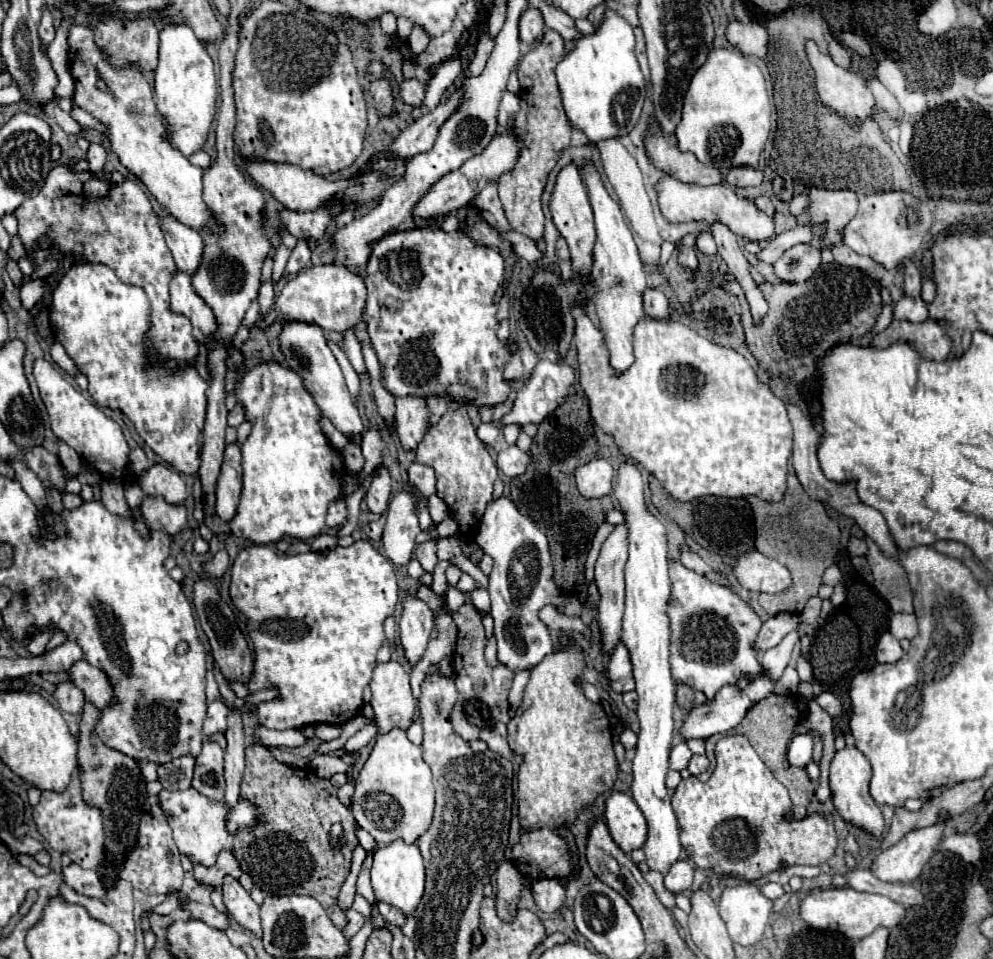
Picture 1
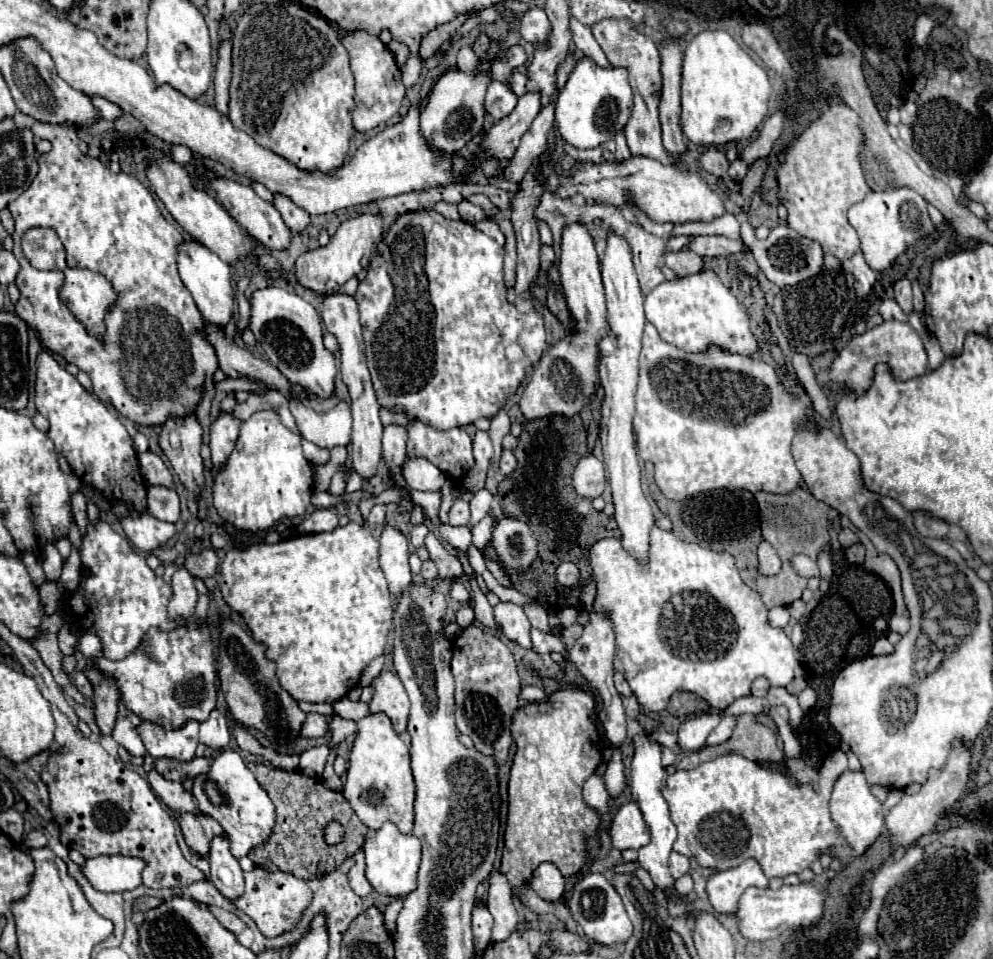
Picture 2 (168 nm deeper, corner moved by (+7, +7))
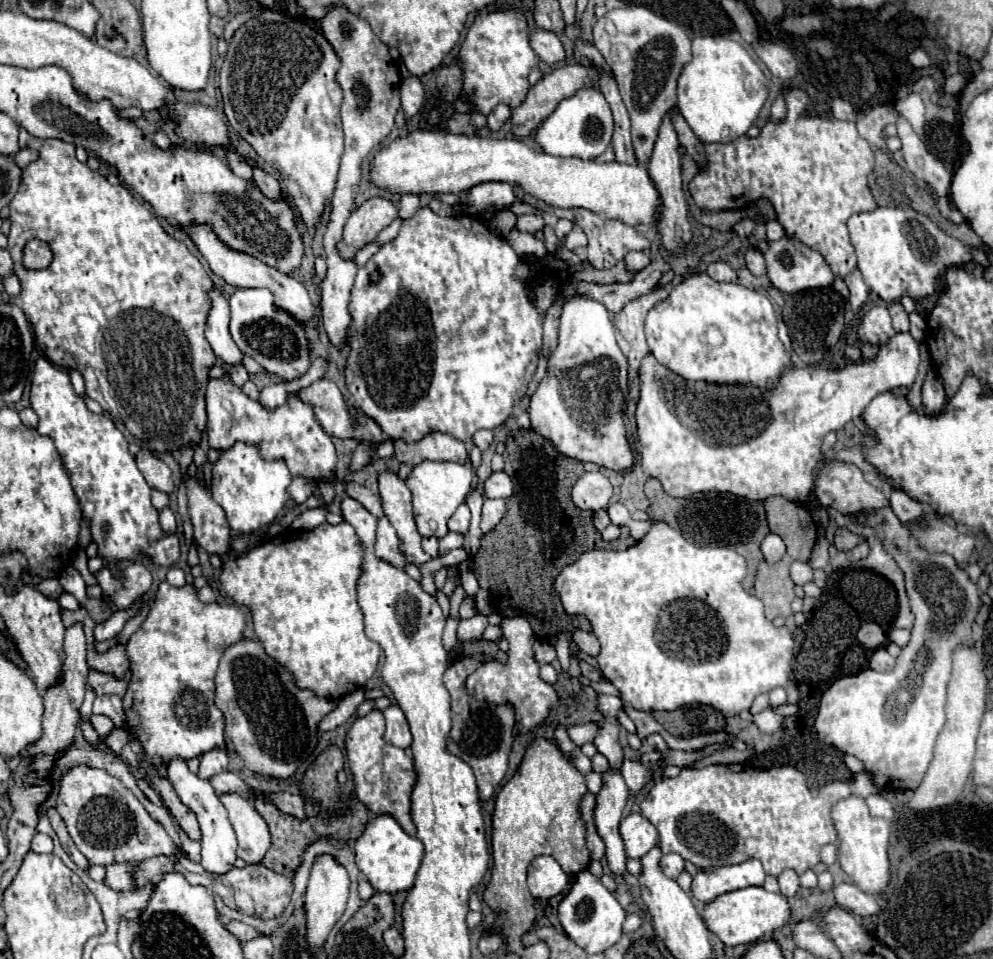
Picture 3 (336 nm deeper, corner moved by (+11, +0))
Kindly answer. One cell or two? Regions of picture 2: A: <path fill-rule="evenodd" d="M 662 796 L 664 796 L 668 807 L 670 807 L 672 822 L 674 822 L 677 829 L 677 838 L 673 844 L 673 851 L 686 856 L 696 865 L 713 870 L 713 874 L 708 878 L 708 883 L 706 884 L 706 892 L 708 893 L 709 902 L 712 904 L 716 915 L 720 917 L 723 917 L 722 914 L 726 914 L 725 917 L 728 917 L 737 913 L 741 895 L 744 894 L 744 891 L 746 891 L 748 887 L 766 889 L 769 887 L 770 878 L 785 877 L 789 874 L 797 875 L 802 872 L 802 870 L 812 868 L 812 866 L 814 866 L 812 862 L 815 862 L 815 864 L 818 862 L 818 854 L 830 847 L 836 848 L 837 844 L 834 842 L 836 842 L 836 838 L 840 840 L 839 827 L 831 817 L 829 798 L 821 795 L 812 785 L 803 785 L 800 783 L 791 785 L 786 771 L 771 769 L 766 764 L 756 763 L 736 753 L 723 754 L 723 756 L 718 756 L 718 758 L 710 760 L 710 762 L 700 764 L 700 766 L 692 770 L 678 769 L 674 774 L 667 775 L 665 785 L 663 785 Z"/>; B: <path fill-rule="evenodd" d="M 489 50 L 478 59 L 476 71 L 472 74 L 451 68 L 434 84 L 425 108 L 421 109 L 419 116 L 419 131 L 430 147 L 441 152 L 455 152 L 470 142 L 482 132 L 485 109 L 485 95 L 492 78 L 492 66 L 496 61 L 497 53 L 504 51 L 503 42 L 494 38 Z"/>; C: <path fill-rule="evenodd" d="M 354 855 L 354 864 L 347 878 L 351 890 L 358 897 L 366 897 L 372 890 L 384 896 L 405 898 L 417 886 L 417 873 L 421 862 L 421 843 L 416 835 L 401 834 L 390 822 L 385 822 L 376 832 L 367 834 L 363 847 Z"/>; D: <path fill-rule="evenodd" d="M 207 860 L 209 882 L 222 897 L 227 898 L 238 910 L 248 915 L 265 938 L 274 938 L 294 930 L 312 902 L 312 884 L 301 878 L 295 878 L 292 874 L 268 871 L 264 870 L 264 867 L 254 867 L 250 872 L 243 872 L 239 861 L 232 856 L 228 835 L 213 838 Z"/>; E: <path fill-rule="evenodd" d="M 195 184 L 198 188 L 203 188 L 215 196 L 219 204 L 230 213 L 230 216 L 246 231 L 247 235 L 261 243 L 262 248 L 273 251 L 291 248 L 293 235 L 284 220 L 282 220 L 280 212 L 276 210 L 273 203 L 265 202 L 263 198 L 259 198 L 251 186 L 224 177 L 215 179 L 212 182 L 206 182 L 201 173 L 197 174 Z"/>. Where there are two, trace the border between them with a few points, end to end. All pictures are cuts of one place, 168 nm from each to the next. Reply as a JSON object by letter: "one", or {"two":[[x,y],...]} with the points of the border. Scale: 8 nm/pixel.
{"A":{"two":[[713,872],[734,867],[745,859],[751,858],[758,863],[763,874],[768,879]]},"B":"one","C":{"two":[[363,847],[364,874],[373,889]]},"D":{"two":[[243,872],[243,892],[232,902]]},"E":"one"}

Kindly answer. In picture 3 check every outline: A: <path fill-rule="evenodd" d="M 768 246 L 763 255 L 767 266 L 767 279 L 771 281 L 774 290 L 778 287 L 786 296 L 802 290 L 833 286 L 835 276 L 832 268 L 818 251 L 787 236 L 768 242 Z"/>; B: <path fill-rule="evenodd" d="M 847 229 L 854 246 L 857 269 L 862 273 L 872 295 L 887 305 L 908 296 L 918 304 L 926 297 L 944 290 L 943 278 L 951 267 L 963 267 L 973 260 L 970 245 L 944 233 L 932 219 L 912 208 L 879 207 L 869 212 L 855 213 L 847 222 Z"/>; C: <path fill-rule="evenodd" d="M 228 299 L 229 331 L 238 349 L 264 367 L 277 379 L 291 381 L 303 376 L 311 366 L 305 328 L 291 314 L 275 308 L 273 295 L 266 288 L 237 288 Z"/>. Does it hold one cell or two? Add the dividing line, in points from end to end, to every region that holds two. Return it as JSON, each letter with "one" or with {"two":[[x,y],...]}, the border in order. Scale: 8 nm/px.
{"A":"one","B":"one","C":"one"}

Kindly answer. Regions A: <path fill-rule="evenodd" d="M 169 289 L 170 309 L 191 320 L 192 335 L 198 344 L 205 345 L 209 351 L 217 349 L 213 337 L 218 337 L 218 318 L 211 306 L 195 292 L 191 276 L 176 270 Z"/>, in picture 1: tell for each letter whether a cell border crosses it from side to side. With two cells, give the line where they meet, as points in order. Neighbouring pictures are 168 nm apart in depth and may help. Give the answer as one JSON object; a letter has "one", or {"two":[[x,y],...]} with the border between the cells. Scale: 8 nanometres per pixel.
{"A":"one"}

